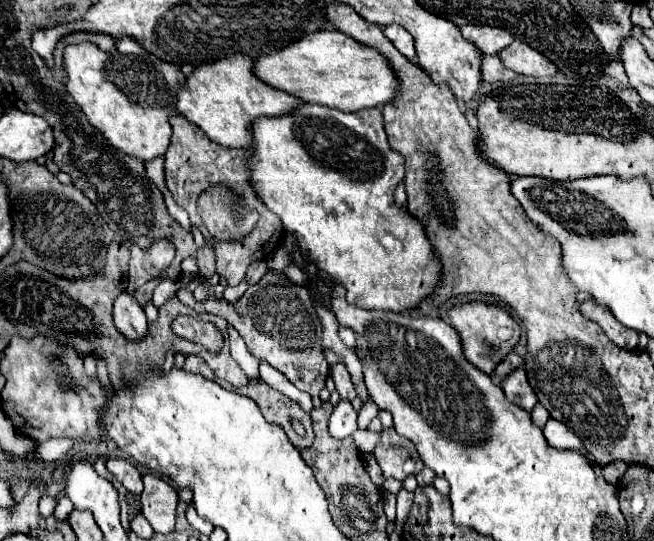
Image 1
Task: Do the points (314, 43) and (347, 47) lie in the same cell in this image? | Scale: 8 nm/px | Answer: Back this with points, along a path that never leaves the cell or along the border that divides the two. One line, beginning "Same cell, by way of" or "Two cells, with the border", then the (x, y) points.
Same cell, by way of (346, 60)

